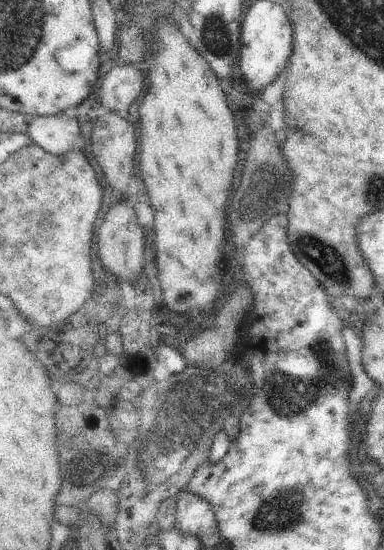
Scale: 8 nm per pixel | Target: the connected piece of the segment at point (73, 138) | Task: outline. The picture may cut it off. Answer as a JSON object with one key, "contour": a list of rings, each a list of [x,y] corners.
{"contour":[[[66,114],[32,117],[28,131],[41,147],[60,156],[83,148],[83,136],[80,133],[79,118]]]}

